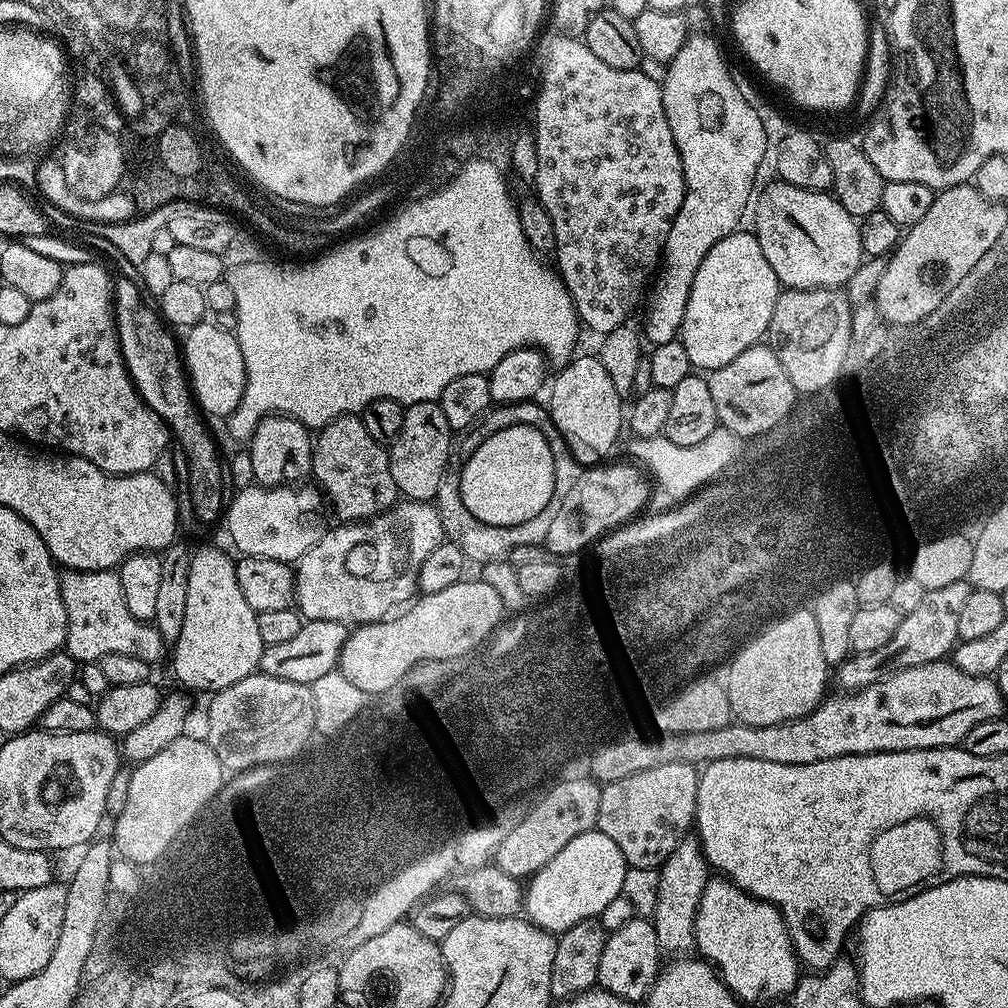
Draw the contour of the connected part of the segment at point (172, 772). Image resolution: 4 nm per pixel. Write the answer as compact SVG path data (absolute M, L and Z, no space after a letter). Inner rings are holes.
M191 734L177 738L166 750L154 754L131 769L128 793L124 805L116 816L116 829L111 839L114 848L123 859L137 866L163 861L167 857L164 845L188 823L208 797L220 794L226 783L226 770L218 762L218 754L208 745L207 739ZM116 839L116 840L115 840Z

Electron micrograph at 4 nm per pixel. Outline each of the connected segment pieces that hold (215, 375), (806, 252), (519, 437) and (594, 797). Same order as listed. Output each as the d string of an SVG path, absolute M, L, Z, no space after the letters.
M201 322L187 329L185 336L188 337L182 340L182 359L200 411L209 417L231 416L246 390L246 362L236 333L222 330L215 322Z
M777 179L776 184L768 184L764 189L759 189L758 195L754 200L754 212L756 208L756 228L754 227L754 235L756 240L762 246L762 254L766 254L766 262L770 262L770 270L774 270L774 274L779 278L781 285L785 289L790 288L838 288L843 289L853 274L858 270L858 266L862 262L862 253L860 251L860 225L857 217L851 216L843 206L837 201L835 195L829 194L827 191L815 192L814 190L806 190L798 186L790 186L785 180Z
M515 424L490 434L478 450L467 453L459 480L465 513L490 526L518 526L541 514L550 502L555 484L554 459L542 433L534 426Z
M587 775L576 776L573 780L564 780L556 784L533 808L529 807L523 818L502 838L496 847L494 863L497 868L506 870L506 874L517 878L531 878L558 850L563 850L578 834L593 831L597 827L598 802L601 785Z

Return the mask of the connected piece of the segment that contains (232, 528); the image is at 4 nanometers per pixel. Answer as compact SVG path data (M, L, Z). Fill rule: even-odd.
M253 486L237 491L236 497L227 501L228 536L240 556L295 562L302 558L302 554L306 554L306 550L317 544L326 531L322 492L316 486L300 487L304 486Z

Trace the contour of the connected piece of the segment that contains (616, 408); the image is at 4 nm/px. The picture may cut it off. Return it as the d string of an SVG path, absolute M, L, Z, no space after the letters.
M599 355L579 356L563 365L556 377L551 377L552 393L546 399L546 407L554 426L568 441L573 458L582 465L599 465L611 457L608 455L620 436L620 427L625 427L626 412L620 409L622 398L614 390L614 382L610 382L610 374L606 374Z

